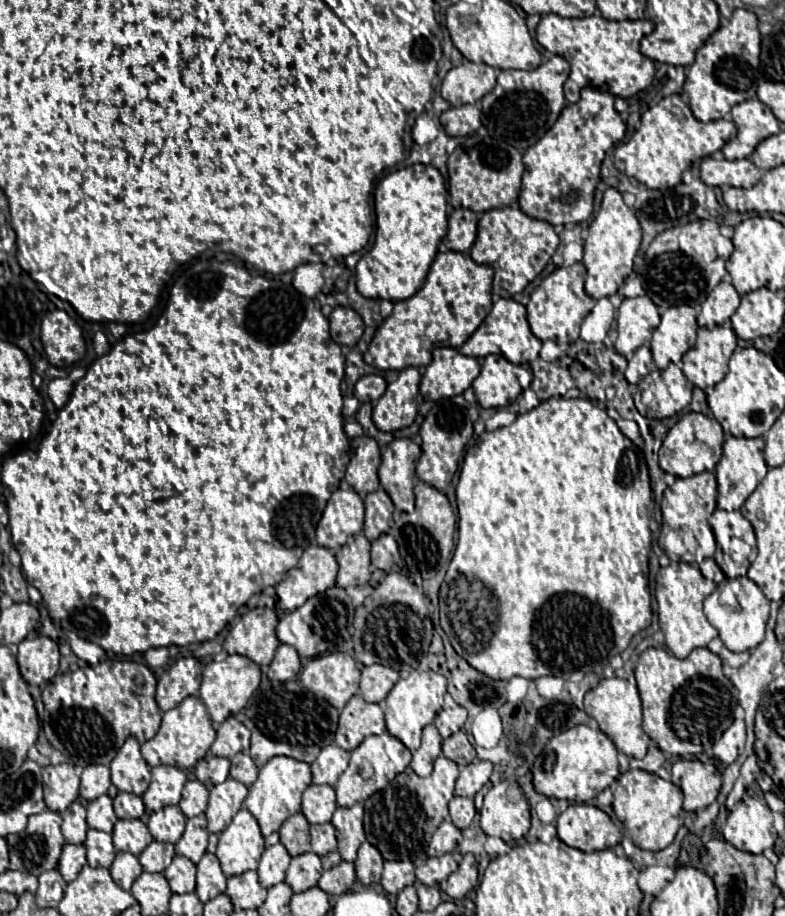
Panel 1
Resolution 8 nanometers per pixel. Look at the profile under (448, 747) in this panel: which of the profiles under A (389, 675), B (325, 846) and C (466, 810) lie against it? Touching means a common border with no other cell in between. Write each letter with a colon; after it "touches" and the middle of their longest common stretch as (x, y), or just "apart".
A: apart
B: apart
C: apart

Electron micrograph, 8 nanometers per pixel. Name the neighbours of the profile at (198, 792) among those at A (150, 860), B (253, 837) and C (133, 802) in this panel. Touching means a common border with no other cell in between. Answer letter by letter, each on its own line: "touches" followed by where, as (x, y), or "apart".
A: apart
B: apart
C: apart

